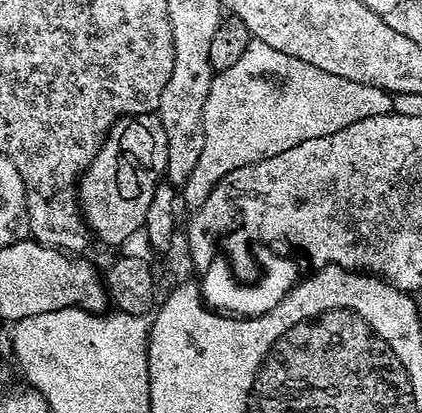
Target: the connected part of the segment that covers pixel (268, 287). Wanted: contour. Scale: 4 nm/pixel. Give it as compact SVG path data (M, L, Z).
M243 246L231 252L219 252L211 265L201 274L200 297L208 307L244 317L258 316L269 312L283 297L296 287L299 280L296 264L287 257L263 246L256 258Z

